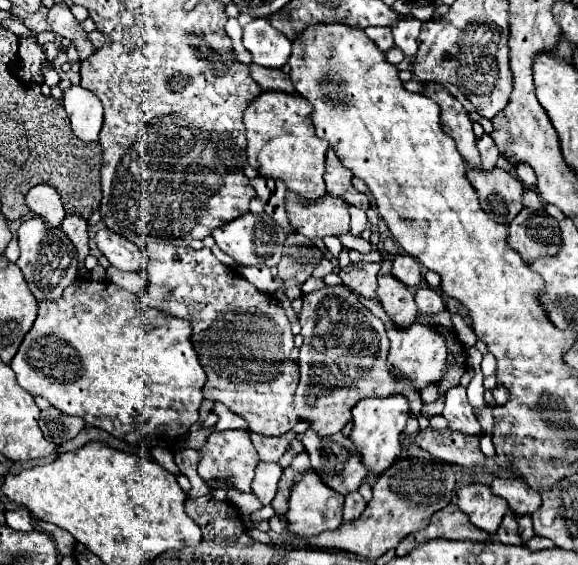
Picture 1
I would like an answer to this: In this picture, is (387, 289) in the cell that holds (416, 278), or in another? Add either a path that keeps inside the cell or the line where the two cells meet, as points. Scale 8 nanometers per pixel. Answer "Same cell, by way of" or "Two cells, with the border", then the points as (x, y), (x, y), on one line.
Two cells, with the border (391, 260), (393, 274), (404, 285), (409, 287)

